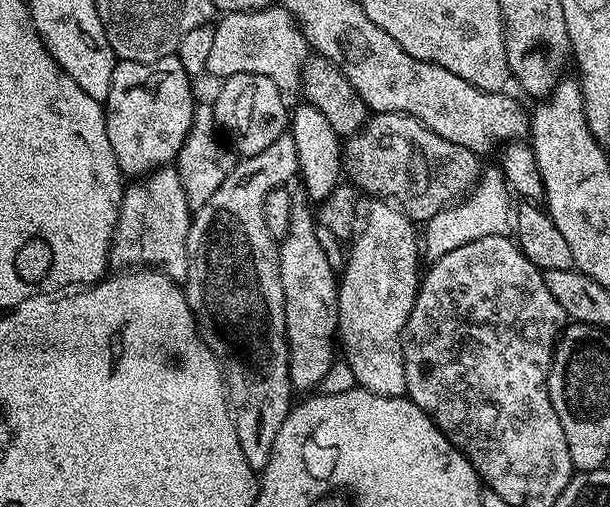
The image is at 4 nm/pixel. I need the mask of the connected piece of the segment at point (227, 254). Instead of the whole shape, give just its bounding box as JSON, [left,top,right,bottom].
[183,130,299,474]

